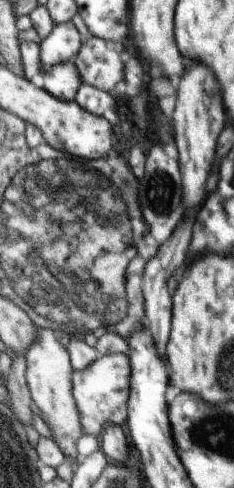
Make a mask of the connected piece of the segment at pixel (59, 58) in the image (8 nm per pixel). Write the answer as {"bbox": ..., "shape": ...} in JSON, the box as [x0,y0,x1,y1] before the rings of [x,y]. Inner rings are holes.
{"bbox":[39,21,82,69],"shape":[[[71,21],[57,23],[39,44],[43,69],[57,63],[73,60],[82,43]]]}

